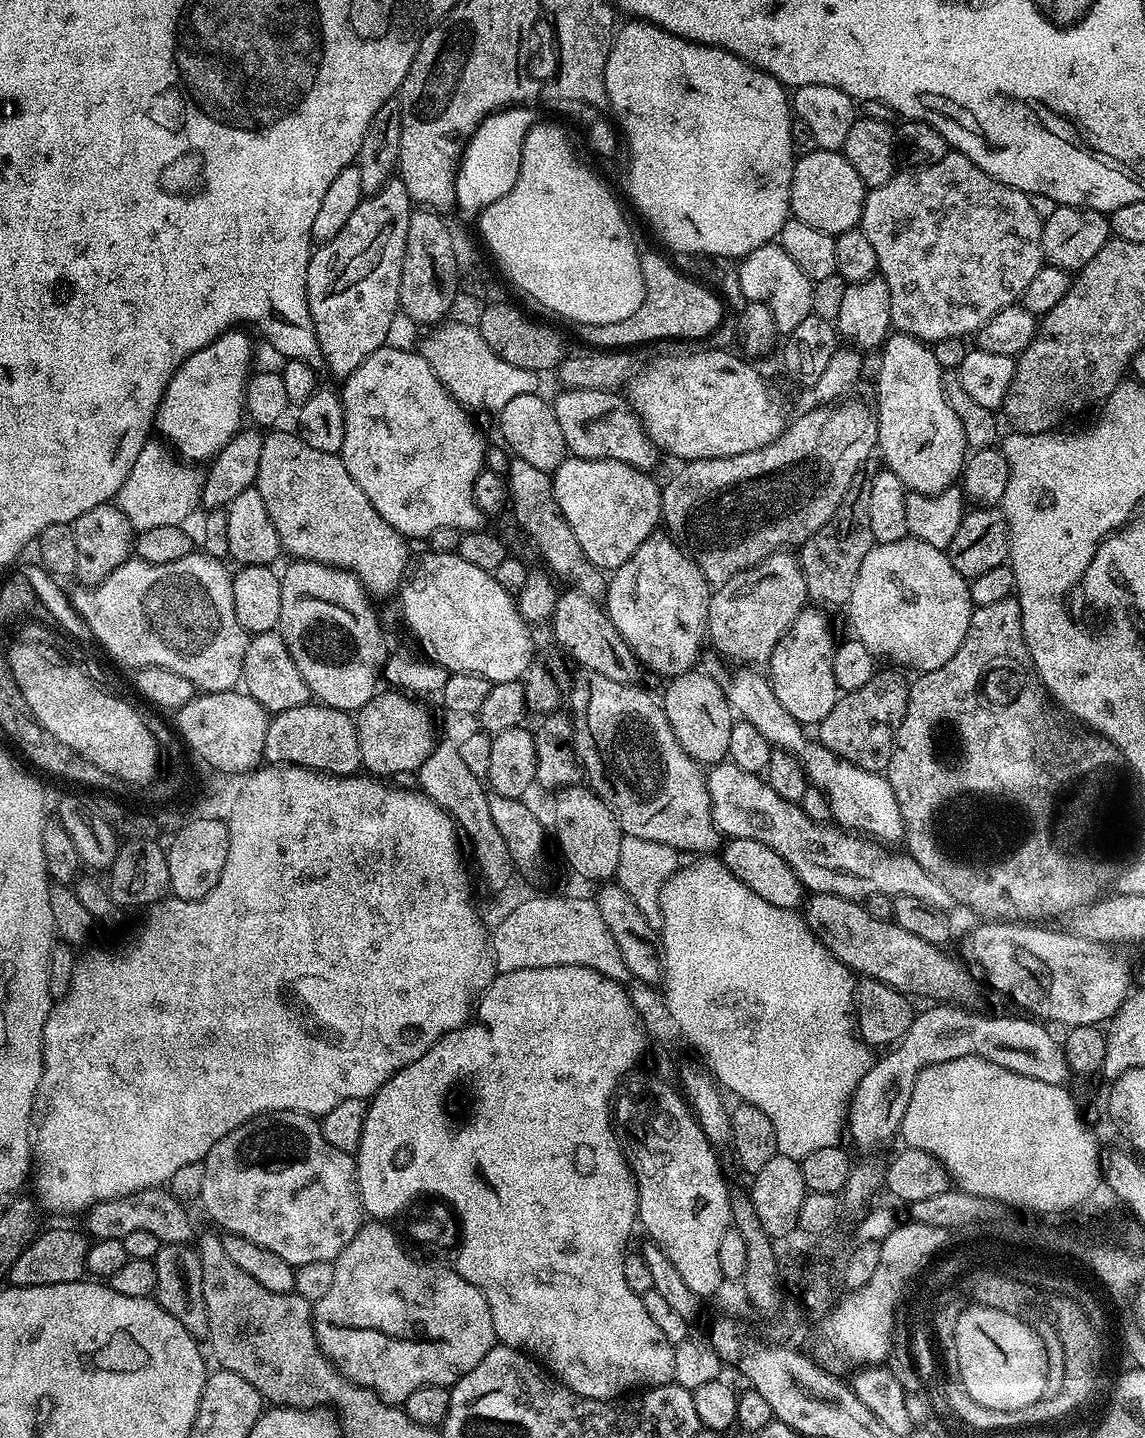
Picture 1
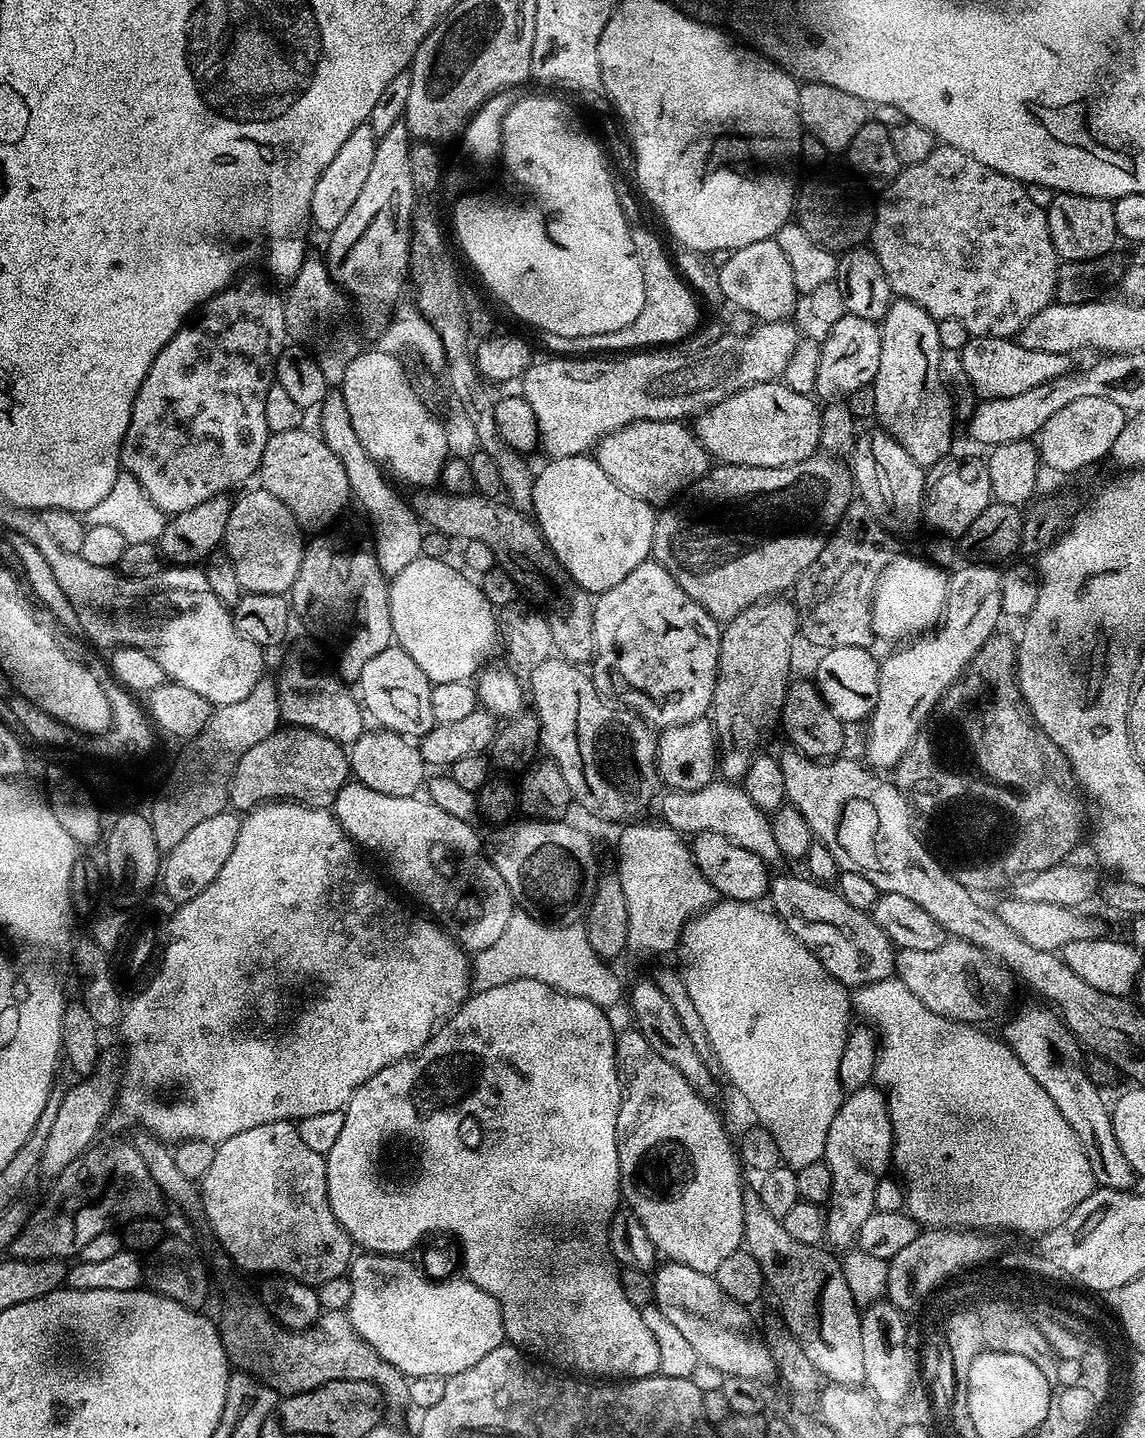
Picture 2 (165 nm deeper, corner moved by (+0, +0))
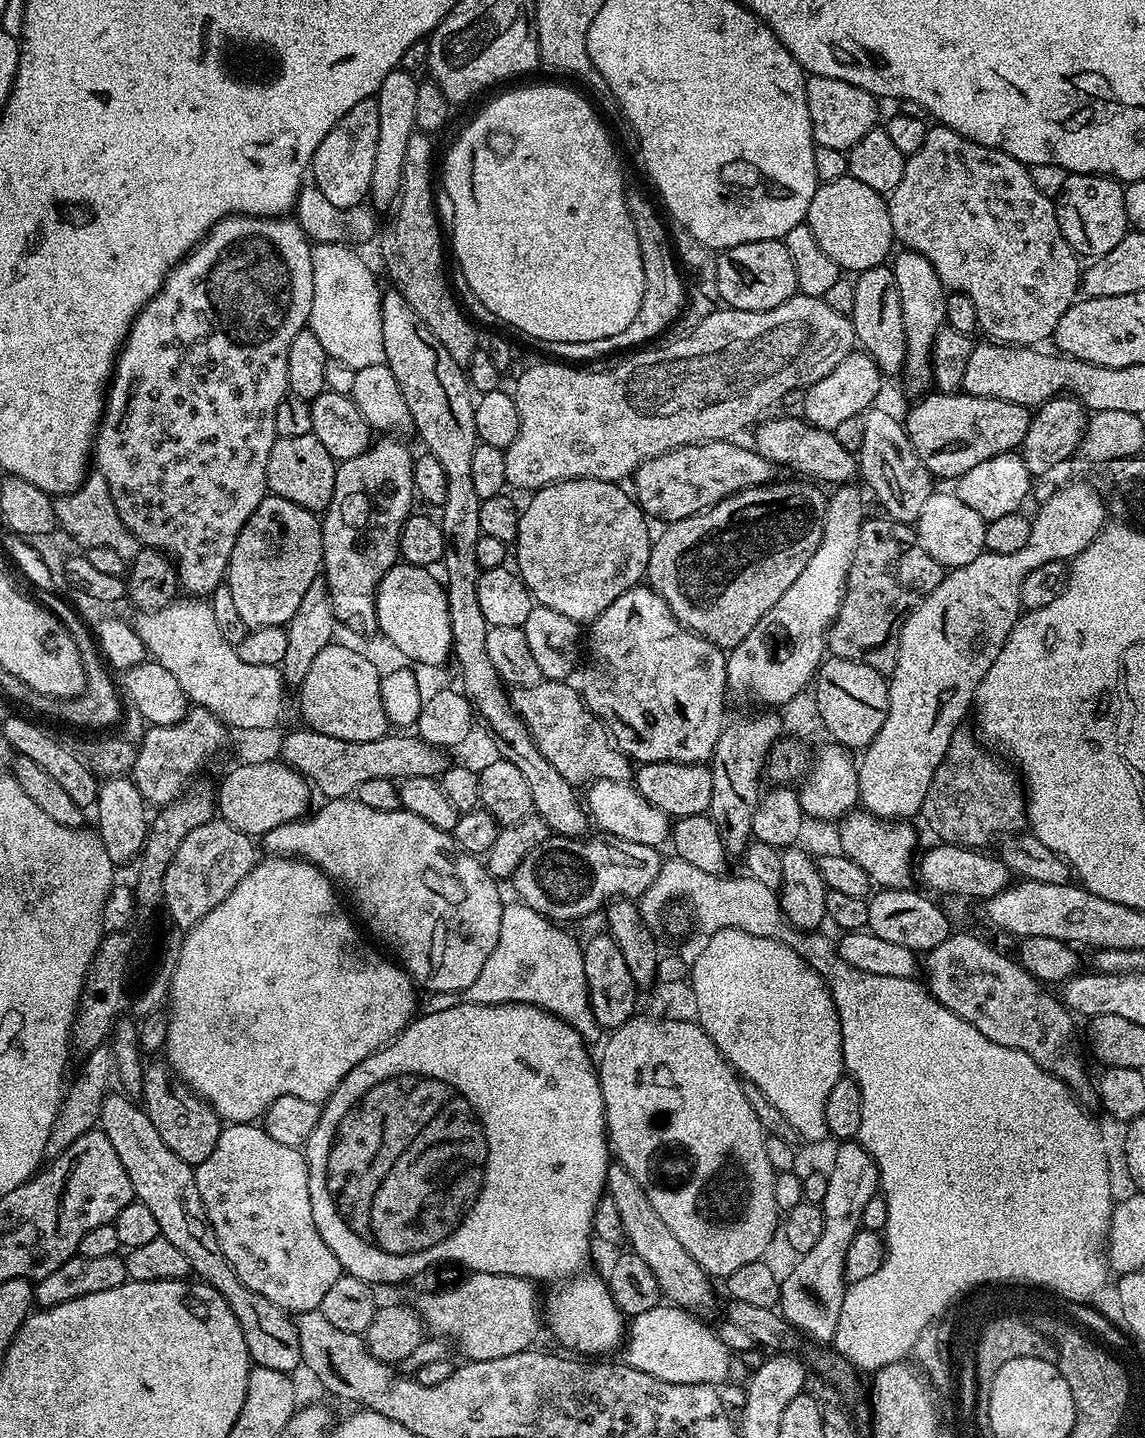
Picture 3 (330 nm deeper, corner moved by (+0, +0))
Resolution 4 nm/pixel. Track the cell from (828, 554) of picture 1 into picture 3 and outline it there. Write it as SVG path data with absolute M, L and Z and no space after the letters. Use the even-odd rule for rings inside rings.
M872 518L865 519L862 530L858 534L858 550L854 554L854 562L848 571L848 585L844 591L842 598L842 606L836 615L836 621L828 627L828 635L826 637L826 648L829 653L837 660L853 660L854 662L862 662L866 666L874 666L874 670L890 674L896 665L896 647L898 646L898 638L900 637L900 625L903 624L904 619L917 608L921 602L928 597L934 589L942 582L942 578L946 574L946 569L930 558L923 550L921 542L916 537L915 527L909 526L907 523L900 523L889 518L881 518L882 520L872 520Z

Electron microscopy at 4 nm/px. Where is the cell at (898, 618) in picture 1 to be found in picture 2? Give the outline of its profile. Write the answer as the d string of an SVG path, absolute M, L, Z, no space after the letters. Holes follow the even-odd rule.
M897 555L877 576L872 588L872 632L878 640L898 644L923 635L941 623L948 604L949 575L943 567L924 560Z

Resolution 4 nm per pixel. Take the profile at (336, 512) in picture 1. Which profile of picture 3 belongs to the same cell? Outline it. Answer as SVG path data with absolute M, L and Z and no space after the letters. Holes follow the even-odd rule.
M302 434L299 438L277 436L274 446L270 446L270 459L266 461L268 492L311 512L323 513L334 494L337 463L327 452L326 446L322 446L322 442L318 442L318 438L312 434Z

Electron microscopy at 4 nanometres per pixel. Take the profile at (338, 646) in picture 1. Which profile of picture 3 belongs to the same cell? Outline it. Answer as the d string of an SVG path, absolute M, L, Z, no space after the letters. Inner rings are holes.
M376 438L370 447L358 458L341 460L334 474L334 494L322 513L322 550L324 562L322 579L332 596L332 605L336 607L336 618L341 625L353 628L356 632L377 631L376 627L376 591L382 578L401 559L400 535L402 526L413 511L414 489L412 486L411 452L400 438Z

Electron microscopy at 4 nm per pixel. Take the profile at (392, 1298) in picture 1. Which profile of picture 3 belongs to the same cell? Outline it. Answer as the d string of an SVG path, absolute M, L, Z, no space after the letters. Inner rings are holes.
M472 1272L458 1286L445 1292L424 1292L421 1295L418 1311L427 1327L432 1328L437 1337L443 1338L453 1345L456 1344L465 1352L468 1360L493 1360L506 1358L506 1354L518 1354L529 1351L532 1344L542 1332L542 1308L536 1304L537 1285L522 1276L507 1276L506 1274L486 1274Z

